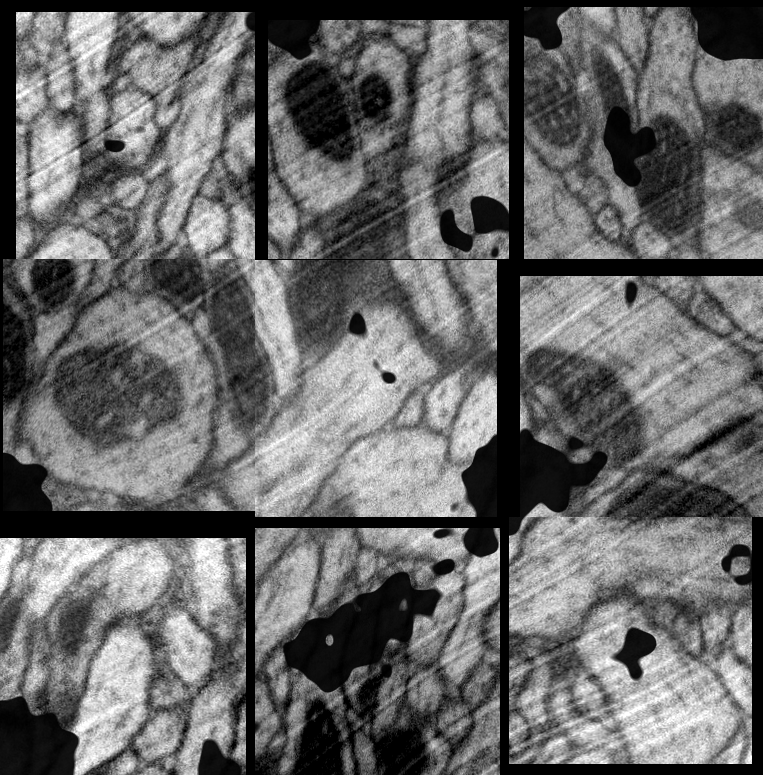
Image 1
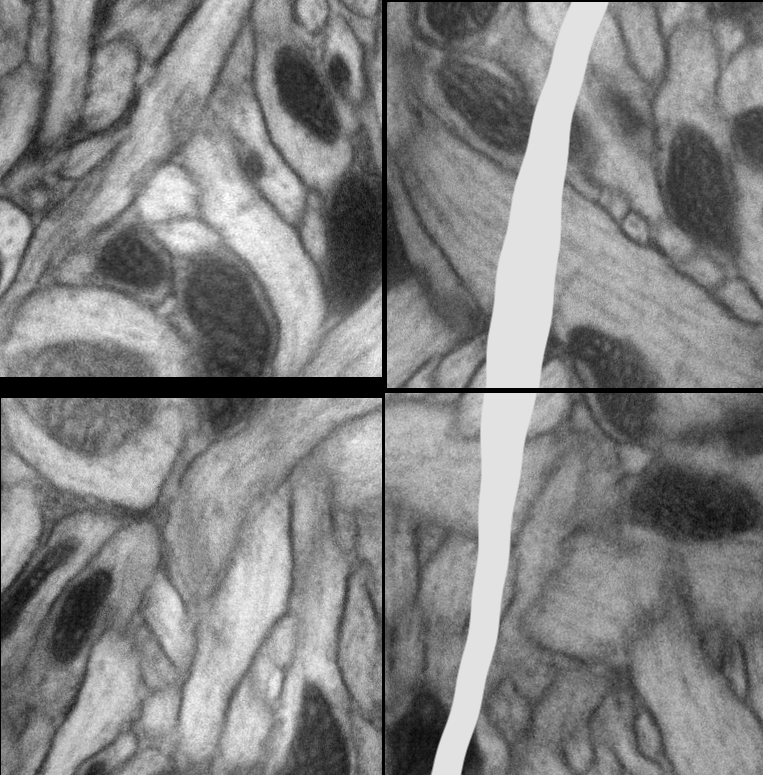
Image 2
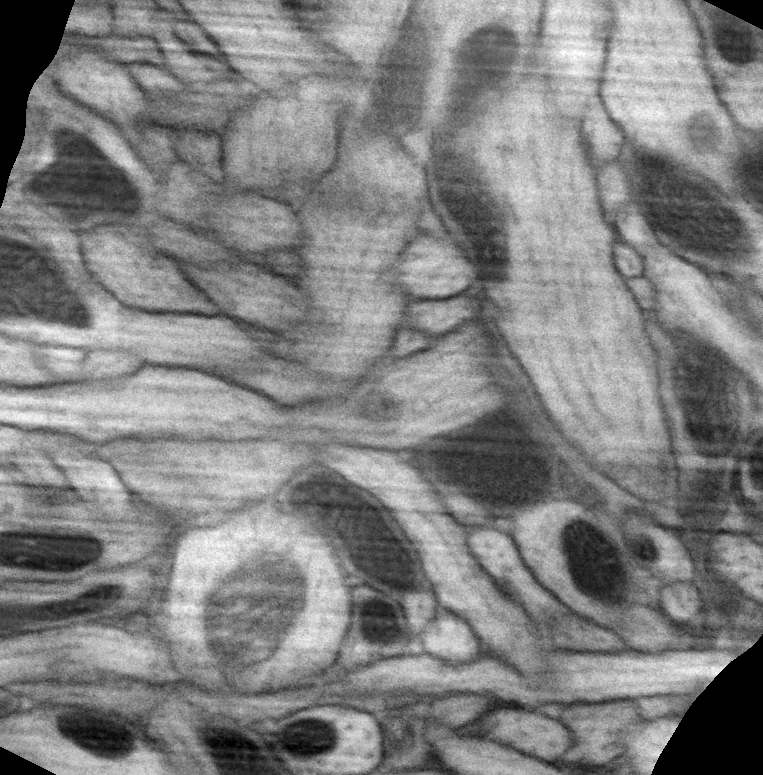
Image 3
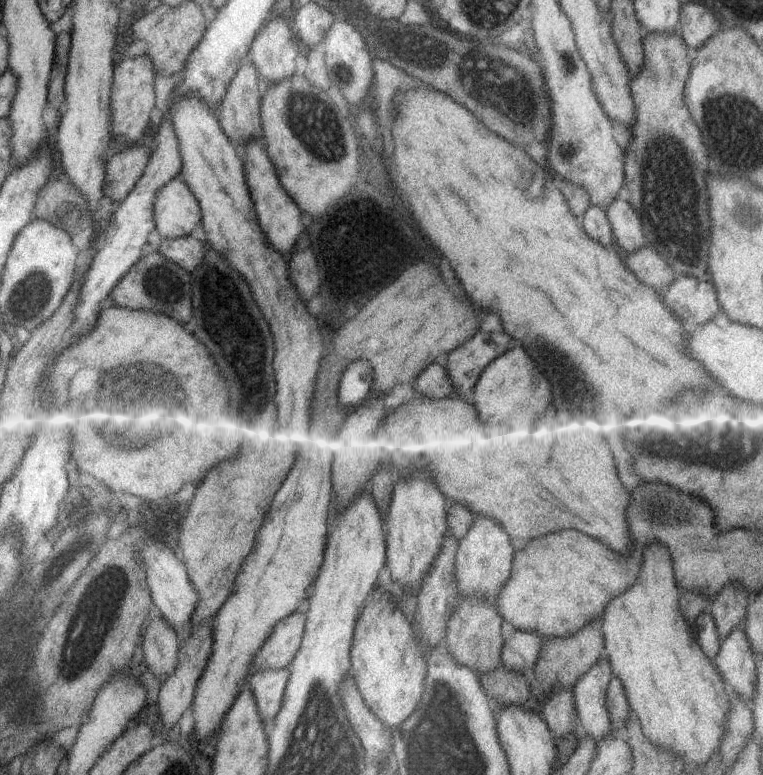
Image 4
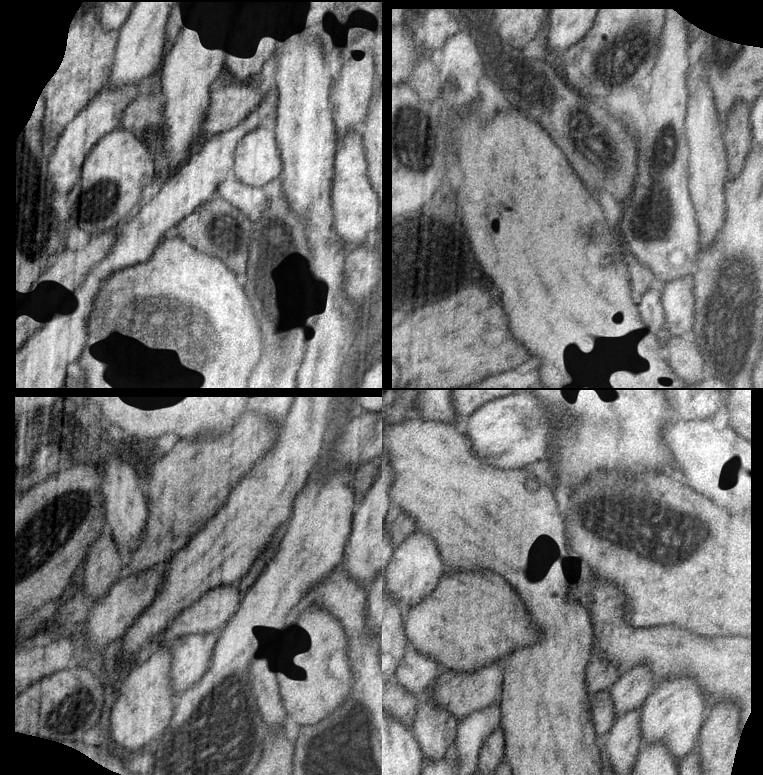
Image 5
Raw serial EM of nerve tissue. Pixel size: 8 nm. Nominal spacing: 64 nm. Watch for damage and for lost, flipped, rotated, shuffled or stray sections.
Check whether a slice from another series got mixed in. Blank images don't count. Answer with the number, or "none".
none

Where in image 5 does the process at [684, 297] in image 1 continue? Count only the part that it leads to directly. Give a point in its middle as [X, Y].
[683, 358]

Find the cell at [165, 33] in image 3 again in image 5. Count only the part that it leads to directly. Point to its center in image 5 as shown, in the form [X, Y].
[472, 732]

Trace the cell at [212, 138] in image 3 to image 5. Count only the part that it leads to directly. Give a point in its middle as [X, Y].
[416, 672]

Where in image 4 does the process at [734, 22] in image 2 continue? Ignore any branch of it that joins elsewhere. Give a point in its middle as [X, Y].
[698, 22]

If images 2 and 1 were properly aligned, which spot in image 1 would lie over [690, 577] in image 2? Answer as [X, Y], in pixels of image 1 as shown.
[642, 549]

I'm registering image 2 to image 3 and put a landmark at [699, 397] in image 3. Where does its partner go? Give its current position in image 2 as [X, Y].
[482, 112]

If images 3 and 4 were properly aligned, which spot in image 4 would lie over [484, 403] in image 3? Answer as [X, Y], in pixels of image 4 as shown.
[405, 288]

